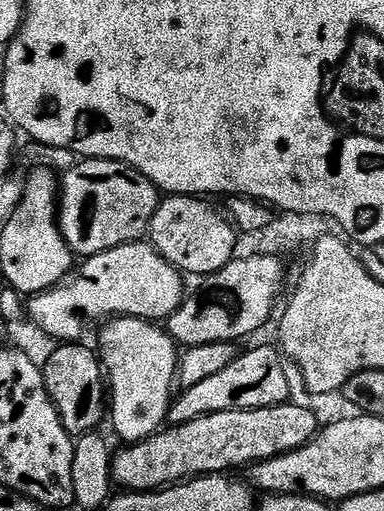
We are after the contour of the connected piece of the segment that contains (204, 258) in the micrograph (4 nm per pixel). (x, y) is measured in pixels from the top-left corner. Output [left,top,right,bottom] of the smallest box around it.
[149,195,237,278]

